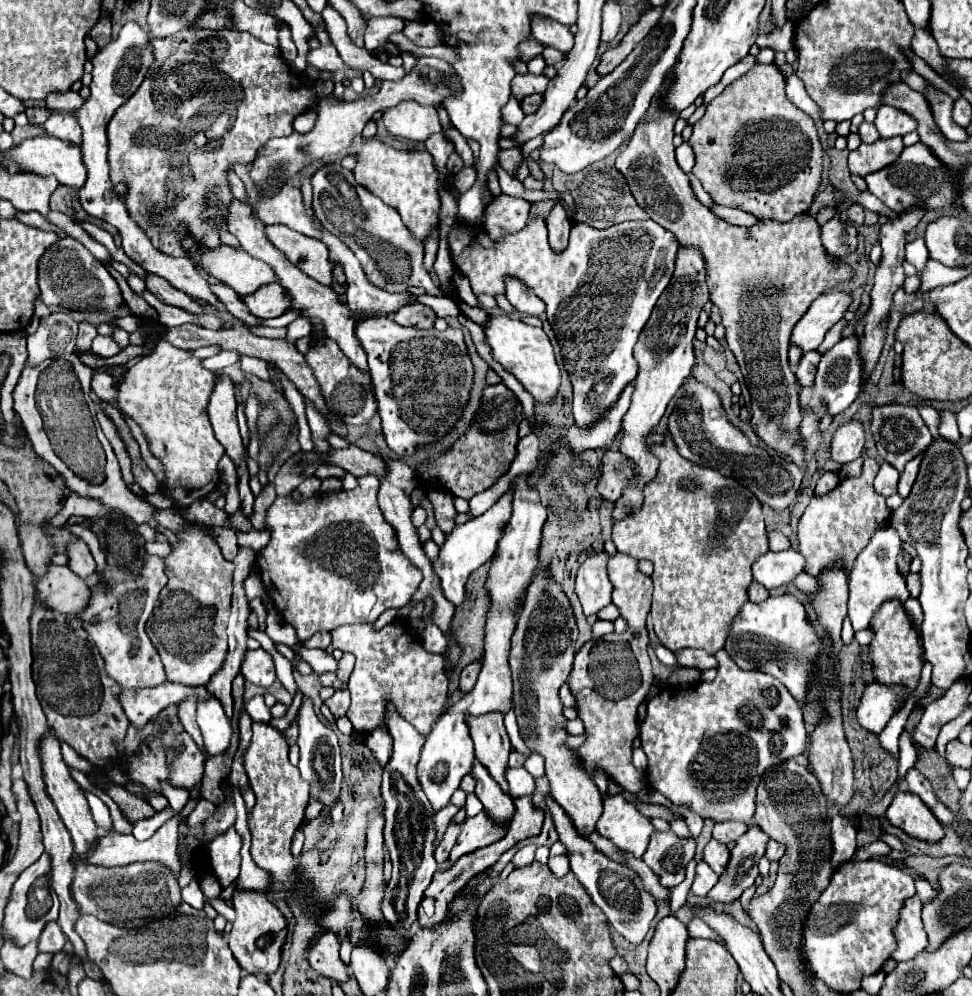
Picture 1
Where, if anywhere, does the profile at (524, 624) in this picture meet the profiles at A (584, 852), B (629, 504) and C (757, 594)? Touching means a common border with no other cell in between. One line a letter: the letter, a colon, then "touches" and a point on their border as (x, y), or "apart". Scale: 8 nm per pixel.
A: touches (568, 817)
B: apart
C: apart

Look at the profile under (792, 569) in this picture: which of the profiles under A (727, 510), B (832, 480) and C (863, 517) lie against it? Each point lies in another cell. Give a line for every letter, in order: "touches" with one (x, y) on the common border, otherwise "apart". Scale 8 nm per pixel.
A: touches (754, 562)
B: apart
C: touches (803, 559)

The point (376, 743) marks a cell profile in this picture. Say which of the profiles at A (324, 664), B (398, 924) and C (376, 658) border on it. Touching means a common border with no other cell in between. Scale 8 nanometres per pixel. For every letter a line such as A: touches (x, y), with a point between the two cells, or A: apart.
A: apart
B: touches (392, 746)
C: touches (373, 729)

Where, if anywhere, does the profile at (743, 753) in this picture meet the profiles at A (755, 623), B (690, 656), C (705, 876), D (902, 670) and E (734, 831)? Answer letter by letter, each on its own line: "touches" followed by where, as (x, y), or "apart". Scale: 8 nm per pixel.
A: touches (762, 671)
B: touches (717, 661)
C: apart
D: apart
E: touches (734, 820)

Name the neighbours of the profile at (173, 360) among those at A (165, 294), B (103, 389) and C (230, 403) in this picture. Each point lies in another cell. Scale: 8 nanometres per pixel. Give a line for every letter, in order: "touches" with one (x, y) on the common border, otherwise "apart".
A: apart
B: touches (116, 392)
C: touches (211, 423)

